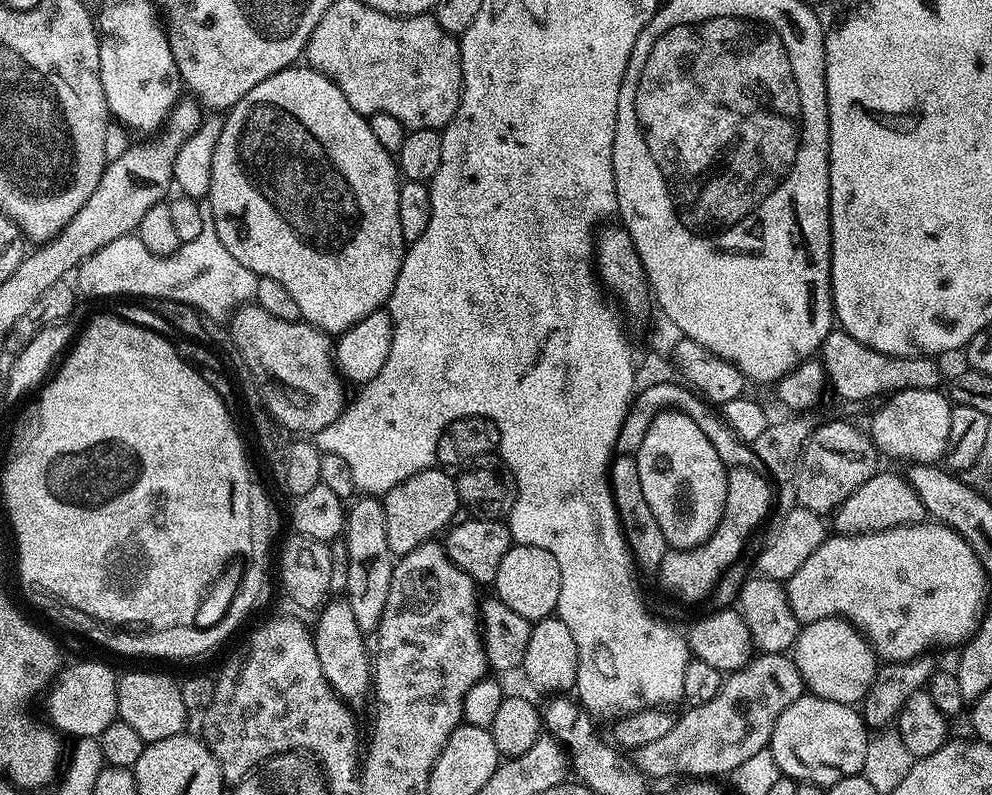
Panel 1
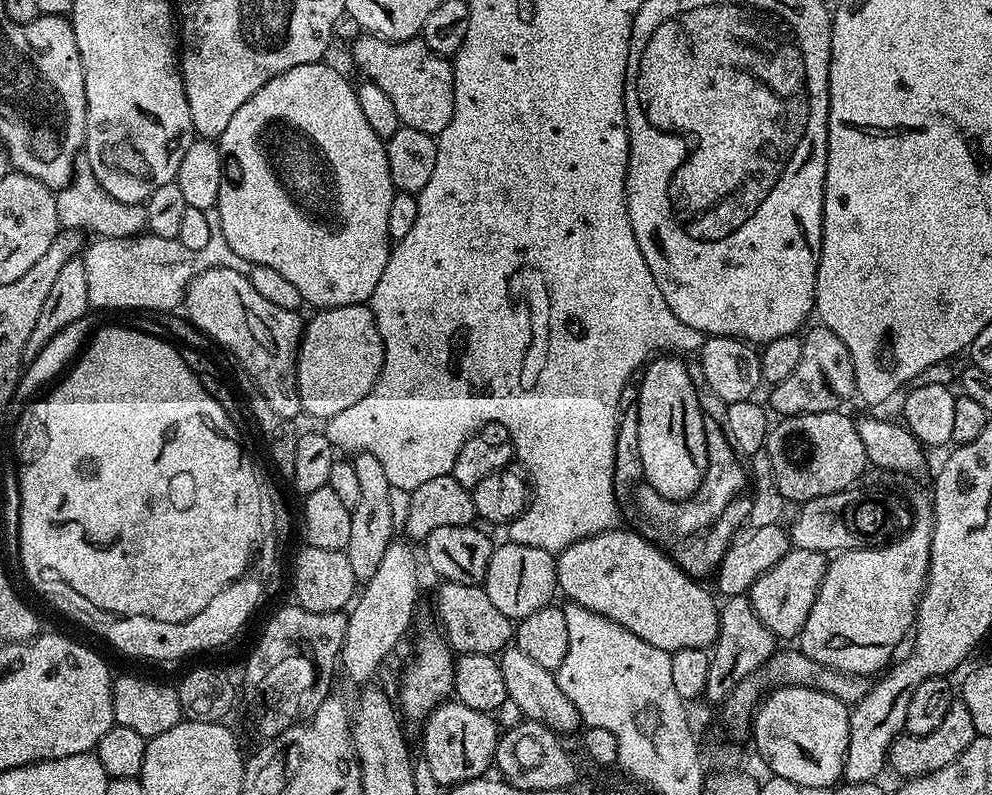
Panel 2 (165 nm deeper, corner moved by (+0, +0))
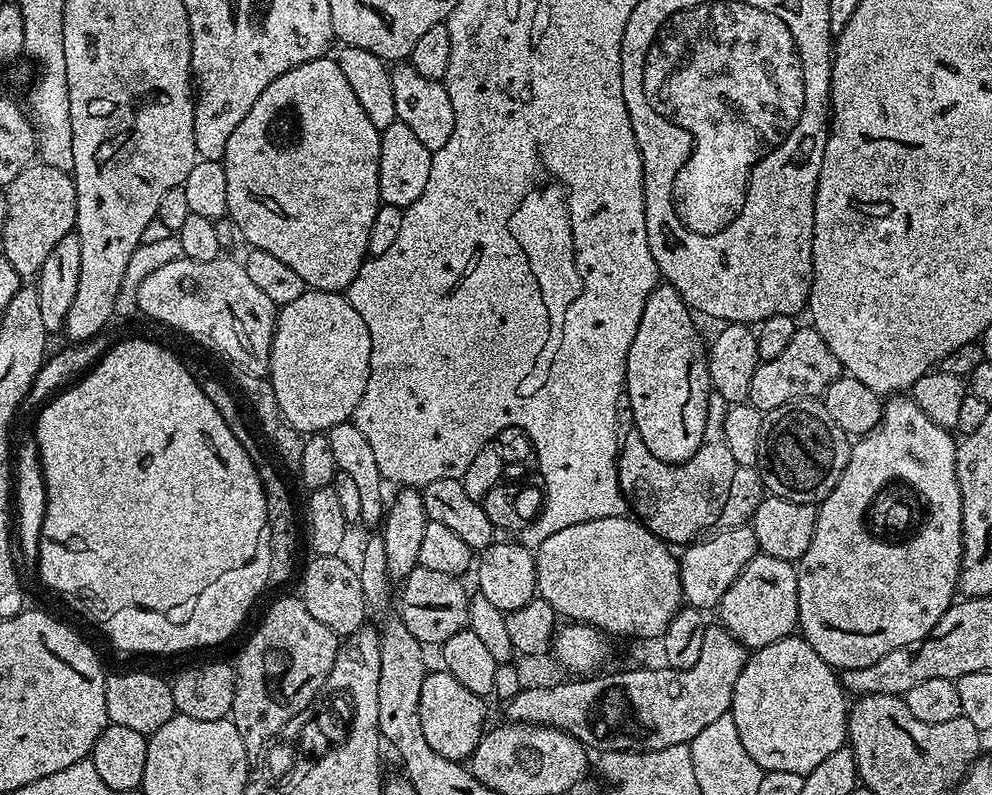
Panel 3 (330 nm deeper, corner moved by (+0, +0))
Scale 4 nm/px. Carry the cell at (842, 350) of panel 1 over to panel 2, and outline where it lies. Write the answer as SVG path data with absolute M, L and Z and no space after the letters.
M823 326L815 327L809 327L803 333L802 358L798 358L798 366L794 366L794 374L778 382L769 391L772 393L769 394L767 403L771 411L780 412L781 417L799 416L801 412L834 412L841 407L840 403L843 400L853 399L856 396L854 362L842 338L838 338L834 330Z

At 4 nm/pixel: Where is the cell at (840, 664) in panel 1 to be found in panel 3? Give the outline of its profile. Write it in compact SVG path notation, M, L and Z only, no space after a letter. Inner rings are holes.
M900 394L900 395L897 395L897 396L896 396L896 397L895 397L895 398L892 398L892 399L889 399L889 400L892 400L892 401L890 401L890 402L889 402L889 401L887 401L887 403L885 403L885 404L884 404L884 415L883 415L883 416L881 416L881 417L880 417L880 423L879 423L879 424L877 424L877 425L876 425L876 427L875 427L875 428L873 428L873 429L872 429L872 431L871 431L871 432L867 432L867 434L866 434L866 435L864 435L864 436L862 436L862 437L859 437L859 439L857 439L857 440L856 440L856 441L855 441L855 443L853 443L853 444L852 444L852 453L851 453L851 454L850 454L850 458L849 458L849 459L848 459L848 461L847 461L847 462L846 462L846 470L842 470L842 478L838 478L838 486L834 486L834 490L830 490L830 494L829 494L829 495L828 495L828 497L827 497L827 498L826 498L826 499L824 499L824 500L822 500L822 501L819 501L819 504L818 504L818 515L817 515L817 518L816 518L816 529L815 529L815 530L814 530L814 538L810 538L810 546L809 546L809 547L808 547L808 549L807 549L807 550L806 550L806 554L802 554L802 558L801 558L801 559L800 559L800 561L799 561L799 562L798 562L798 563L797 563L797 564L796 564L796 577L797 577L797 578L798 578L798 618L799 618L799 619L800 619L800 623L799 623L799 625L798 625L798 628L799 628L799 631L800 631L800 632L801 632L801 633L802 633L802 635L803 635L803 638L804 638L804 640L805 640L805 641L806 641L806 643L807 643L807 644L809 644L809 645L810 645L810 646L814 646L814 650L818 650L818 654L819 654L819 655L820 655L820 657L821 657L821 658L822 658L822 659L824 659L824 660L825 660L825 661L826 661L826 663L828 663L828 664L831 664L831 665L832 665L832 667L833 667L833 668L835 668L835 669L837 669L837 670L843 670L843 669L845 669L845 668L857 668L857 667L858 667L858 666L870 666L870 662L878 662L878 658L882 658L882 654L890 654L890 650L898 650L898 646L906 646L906 645L907 645L907 644L909 644L909 643L910 643L910 642L918 642L918 641L919 641L919 640L924 640L924 639L926 639L926 637L927 637L927 636L930 636L930 635L932 635L932 631L933 631L933 630L934 630L934 626L935 626L935 625L936 625L936 624L937 624L937 622L938 622L938 621L940 621L940 619L941 619L941 618L942 618L942 614L946 614L946 610L947 610L947 609L948 609L948 607L950 607L950 606L951 606L951 605L952 605L952 603L954 603L954 601L955 601L955 600L956 600L956 599L957 599L957 596L958 596L958 585L959 585L959 582L960 582L960 570L961 570L961 567L962 567L962 550L963 550L963 549L964 549L964 547L963 547L963 546L962 546L962 538L963 538L963 537L964 537L964 535L963 535L963 534L962 534L962 494L961 494L961 493L960 493L960 487L959 487L959 486L958 486L958 474L957 474L957 473L956 473L956 446L957 446L957 443L958 443L958 440L957 440L957 437L956 437L956 436L955 436L955 435L953 435L953 433L952 433L952 432L951 432L951 431L949 431L949 429L946 429L946 428L943 428L943 427L942 427L942 426L938 426L938 422L934 422L934 421L933 421L933 420L932 420L932 419L931 419L931 418L930 418L930 417L929 417L929 416L927 416L927 414L925 414L925 413L924 413L924 411L922 411L922 409L921 409L921 408L919 408L919 406L917 406L917 405L916 405L916 404L915 404L915 403L914 403L914 402L913 402L913 400L912 400L912 399L911 399L911 398L909 398L909 397L908 397L908 396L907 396L907 395L904 395L904 394ZM893 482L903 482L903 483L904 483L904 484L905 484L905 485L907 485L907 487L909 487L909 488L911 488L911 489L912 489L912 491L913 491L913 492L915 492L915 493L916 493L916 495L917 495L917 497L919 497L919 499L920 499L920 500L921 500L921 501L923 501L923 503L924 503L924 500L925 500L925 502L926 502L926 503L928 503L928 517L926 517L926 518L925 518L925 520L924 520L924 525L922 525L922 524L923 524L923 520L922 520L922 523L921 523L921 524L920 524L920 525L919 525L919 528L920 528L920 527L921 527L921 528L920 528L920 533L918 533L918 532L919 532L919 528L918 528L918 531L917 531L917 532L916 532L916 533L915 533L915 535L913 535L913 536L912 536L912 537L911 537L911 538L908 538L908 539L912 539L912 538L913 538L913 540L908 540L908 539L905 539L905 540L904 540L904 541L903 541L903 542L889 542L889 541L888 541L888 540L887 540L887 539L884 539L884 538L877 538L877 537L875 537L875 536L873 536L873 535L872 535L872 533L871 533L871 531L870 531L870 529L869 529L869 527L868 527L868 525L867 525L867 523L866 523L866 517L867 517L867 514L868 514L868 507L869 507L869 506L870 506L870 505L871 505L871 504L872 504L872 499L874 499L874 498L875 498L875 497L876 497L876 495L877 495L877 494L878 494L878 493L880 493L880 492L881 492L881 491L882 491L882 490L883 490L883 488L887 488L887 487L888 487L888 485L889 485L889 484L891 484L891 483L893 483Z

